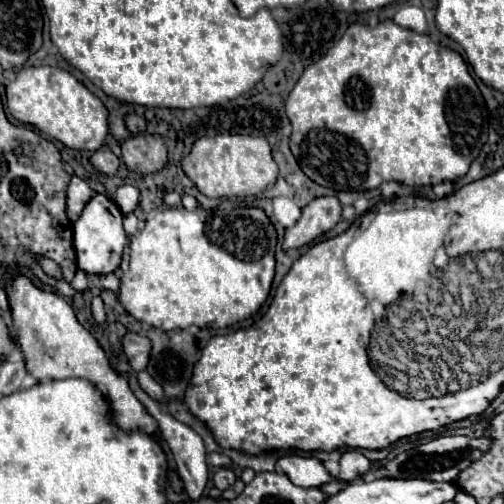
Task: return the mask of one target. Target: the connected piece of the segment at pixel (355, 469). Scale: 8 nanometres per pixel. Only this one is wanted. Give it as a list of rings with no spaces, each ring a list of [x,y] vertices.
[[[345,451],[341,455],[339,479],[343,479],[343,481],[355,481],[363,473],[367,473],[369,467],[371,467],[371,463],[369,463],[369,459],[363,453],[359,453],[359,451]]]

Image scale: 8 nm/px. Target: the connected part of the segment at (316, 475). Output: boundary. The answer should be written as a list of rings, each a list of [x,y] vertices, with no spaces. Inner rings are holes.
[[[285,455],[277,459],[277,465],[283,473],[299,487],[321,487],[323,483],[331,481],[331,475],[315,457],[301,457],[301,455]]]

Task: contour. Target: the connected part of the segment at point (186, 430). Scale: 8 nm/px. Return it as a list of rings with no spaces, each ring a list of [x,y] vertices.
[[[121,373],[121,375],[129,381],[131,391],[133,391],[135,397],[143,403],[143,407],[147,409],[147,413],[157,421],[159,433],[161,433],[161,437],[165,439],[165,443],[167,443],[167,447],[171,449],[171,455],[173,455],[173,459],[175,459],[175,463],[177,463],[177,473],[179,473],[179,477],[181,477],[181,481],[183,481],[183,485],[185,485],[185,493],[187,493],[191,499],[199,499],[199,497],[203,495],[205,485],[207,485],[207,479],[209,479],[209,471],[207,471],[207,453],[205,453],[203,439],[201,439],[199,433],[195,433],[191,427],[187,427],[185,423],[177,421],[171,413],[163,411],[161,405],[159,405],[155,399],[151,399],[151,397],[139,387],[135,375],[129,375],[129,373]]]

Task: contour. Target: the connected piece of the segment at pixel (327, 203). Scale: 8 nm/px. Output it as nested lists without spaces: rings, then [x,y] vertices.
[[[315,197],[303,207],[301,219],[285,231],[283,249],[299,249],[319,235],[333,229],[341,219],[341,203],[337,197]]]

